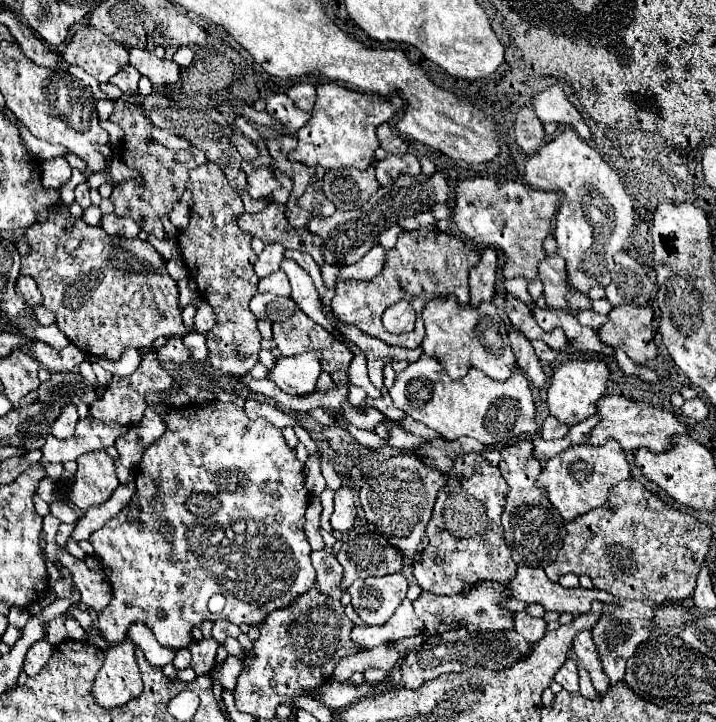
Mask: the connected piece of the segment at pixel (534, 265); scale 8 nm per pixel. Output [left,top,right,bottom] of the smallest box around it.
[453,179,559,283]

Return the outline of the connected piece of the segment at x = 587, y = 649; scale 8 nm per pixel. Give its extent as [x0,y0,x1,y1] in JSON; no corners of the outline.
[573,631,609,695]

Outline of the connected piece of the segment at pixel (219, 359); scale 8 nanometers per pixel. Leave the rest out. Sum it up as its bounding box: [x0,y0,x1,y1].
[177,163,261,375]

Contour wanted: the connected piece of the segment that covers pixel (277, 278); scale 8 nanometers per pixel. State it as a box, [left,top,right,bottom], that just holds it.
[258,270,291,297]

